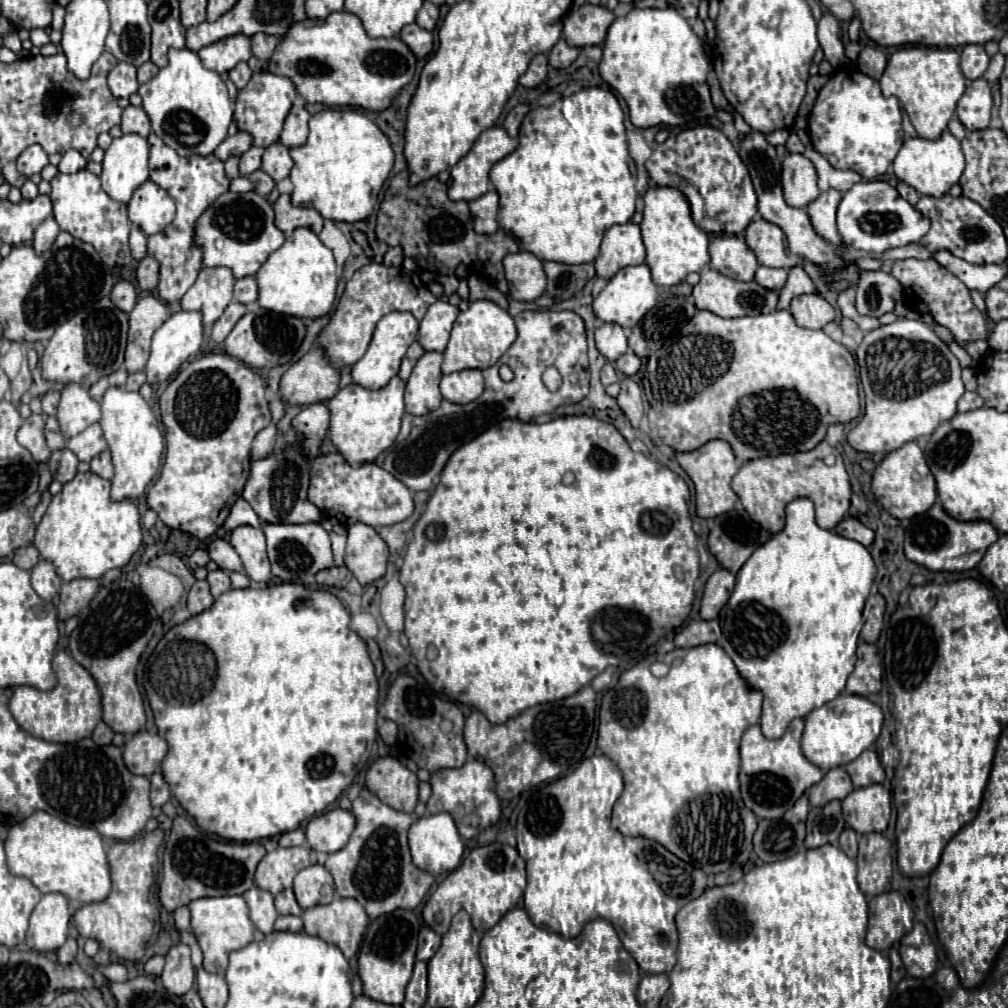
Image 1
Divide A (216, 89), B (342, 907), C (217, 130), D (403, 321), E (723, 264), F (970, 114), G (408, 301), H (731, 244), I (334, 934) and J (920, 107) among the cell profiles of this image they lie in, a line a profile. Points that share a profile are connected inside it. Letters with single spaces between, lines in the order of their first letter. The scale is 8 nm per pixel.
A C
B I
D
E H
F
G
J

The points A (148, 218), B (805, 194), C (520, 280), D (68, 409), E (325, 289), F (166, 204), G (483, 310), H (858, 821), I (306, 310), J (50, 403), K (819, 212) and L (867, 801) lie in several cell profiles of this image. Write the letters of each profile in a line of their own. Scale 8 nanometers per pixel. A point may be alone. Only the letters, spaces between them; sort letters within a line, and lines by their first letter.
A F
B
C
D
E I
G
H L
J
K

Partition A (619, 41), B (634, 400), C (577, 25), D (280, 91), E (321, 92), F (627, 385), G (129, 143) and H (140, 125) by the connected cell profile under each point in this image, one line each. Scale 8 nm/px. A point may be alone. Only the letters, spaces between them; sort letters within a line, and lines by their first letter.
A
B F
C
D
E
G
H

